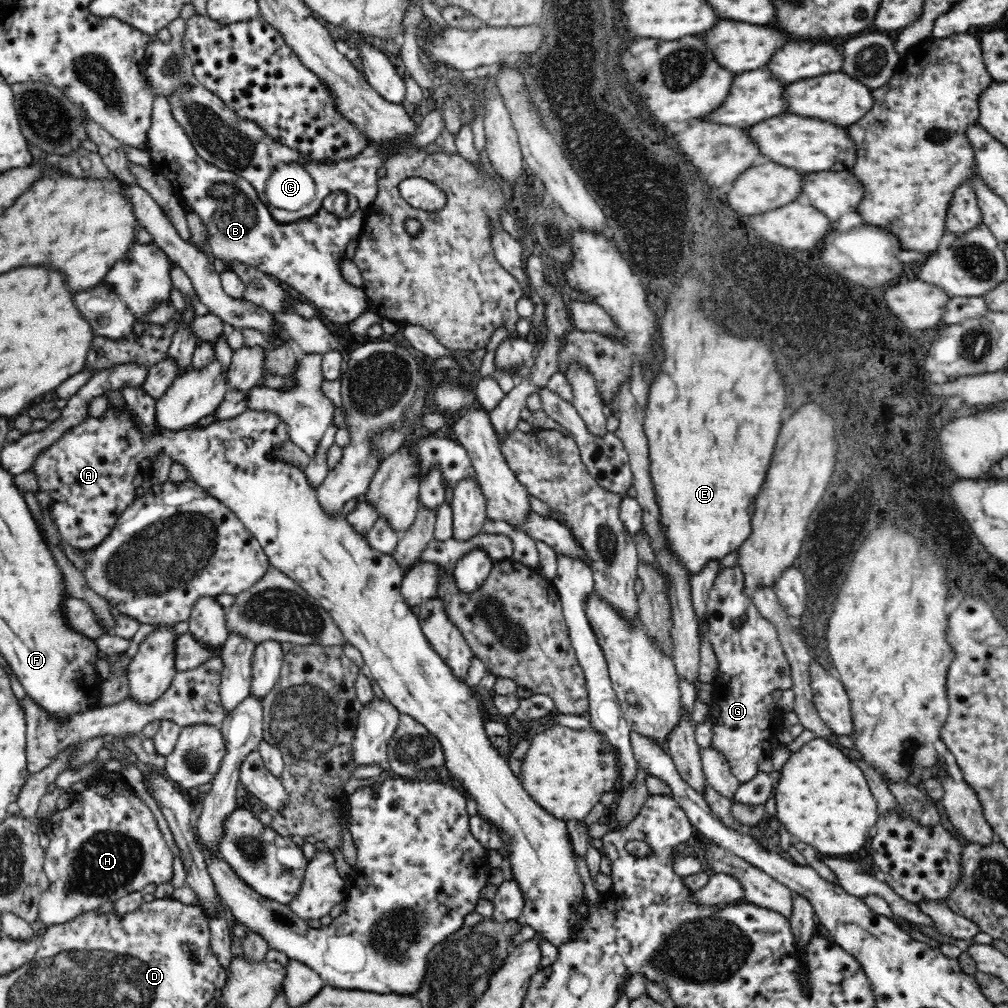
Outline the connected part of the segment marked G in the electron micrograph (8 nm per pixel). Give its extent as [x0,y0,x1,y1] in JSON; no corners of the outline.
[706,567,792,784]

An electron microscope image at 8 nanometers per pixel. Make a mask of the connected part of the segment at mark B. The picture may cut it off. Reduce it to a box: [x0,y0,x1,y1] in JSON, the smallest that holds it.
[146,96,368,324]

